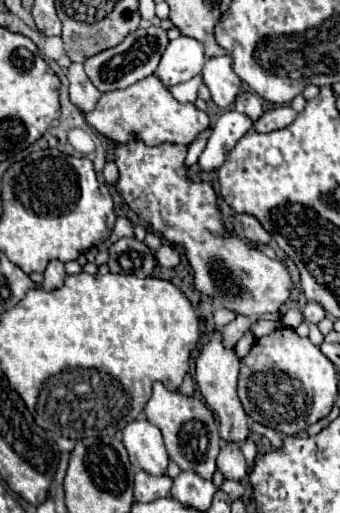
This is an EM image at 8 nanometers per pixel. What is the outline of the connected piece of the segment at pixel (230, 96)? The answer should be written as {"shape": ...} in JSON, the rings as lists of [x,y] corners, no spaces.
{"shape":[[[221,56],[221,58],[207,60],[201,74],[211,92],[211,100],[219,108],[229,108],[235,102],[241,88],[241,80],[231,68],[231,58]]]}

